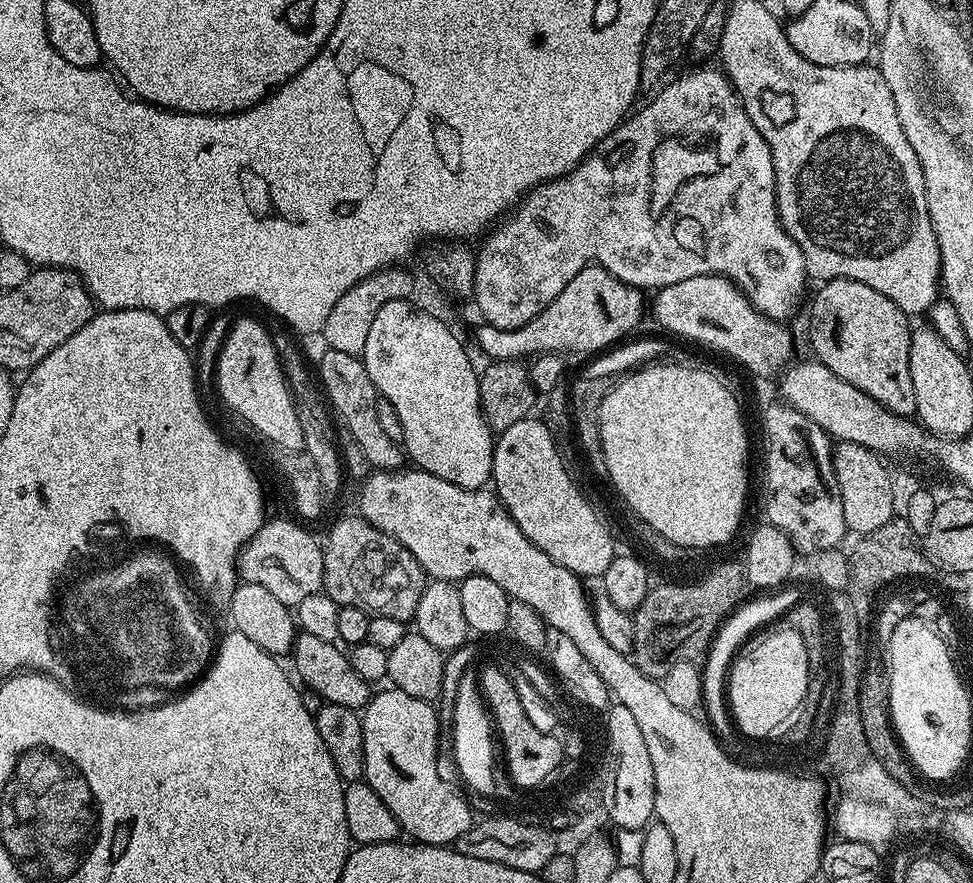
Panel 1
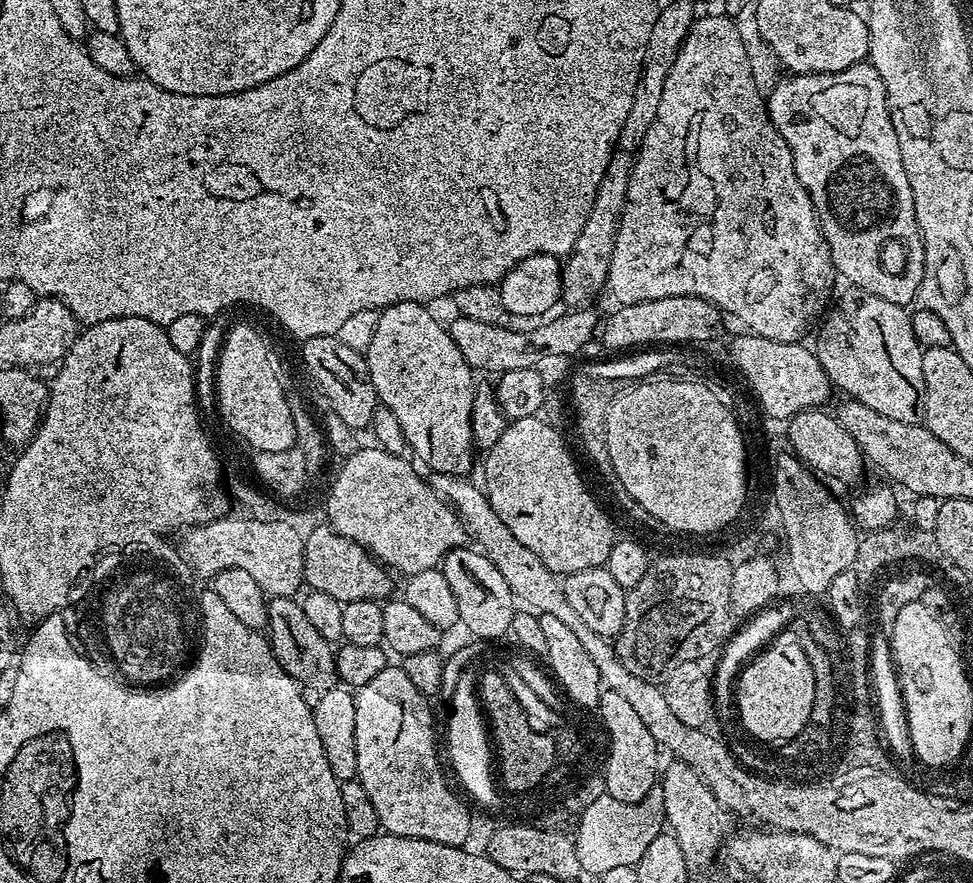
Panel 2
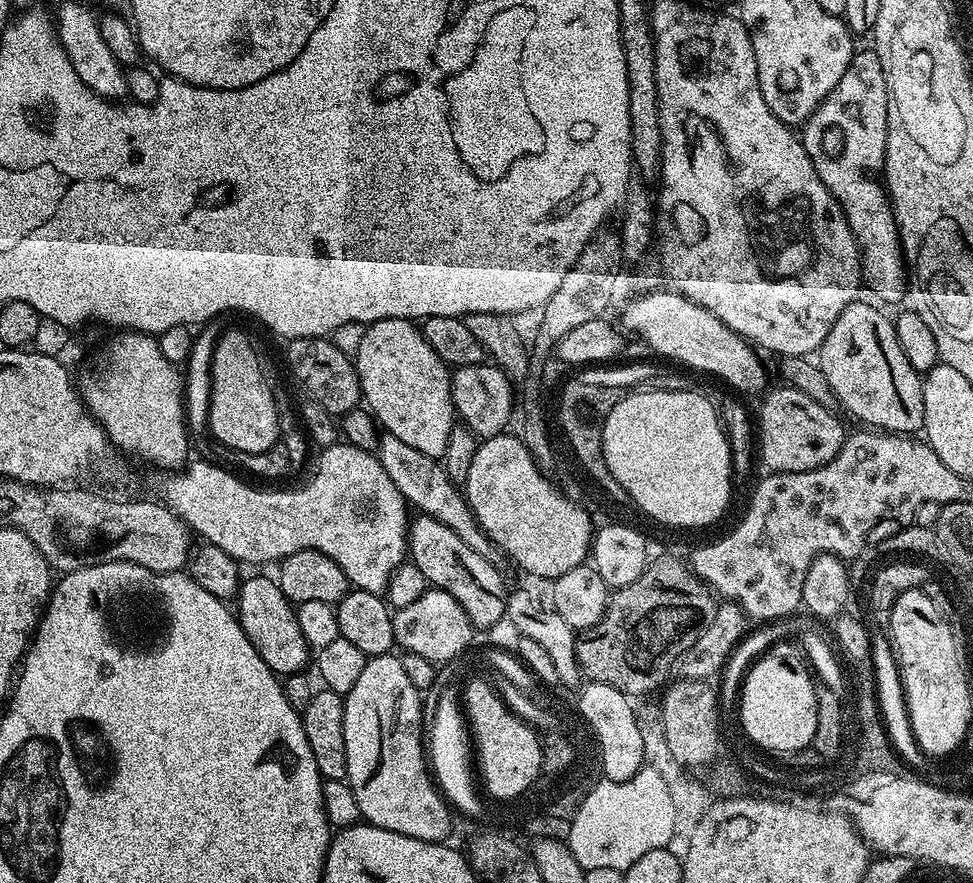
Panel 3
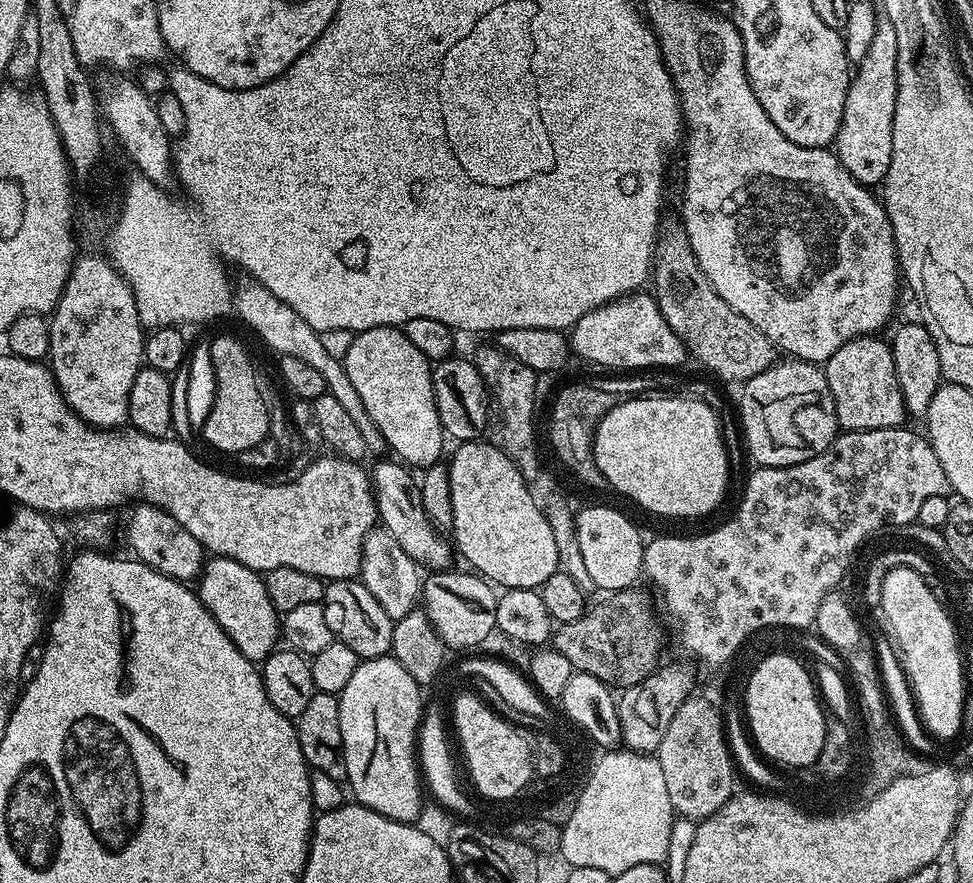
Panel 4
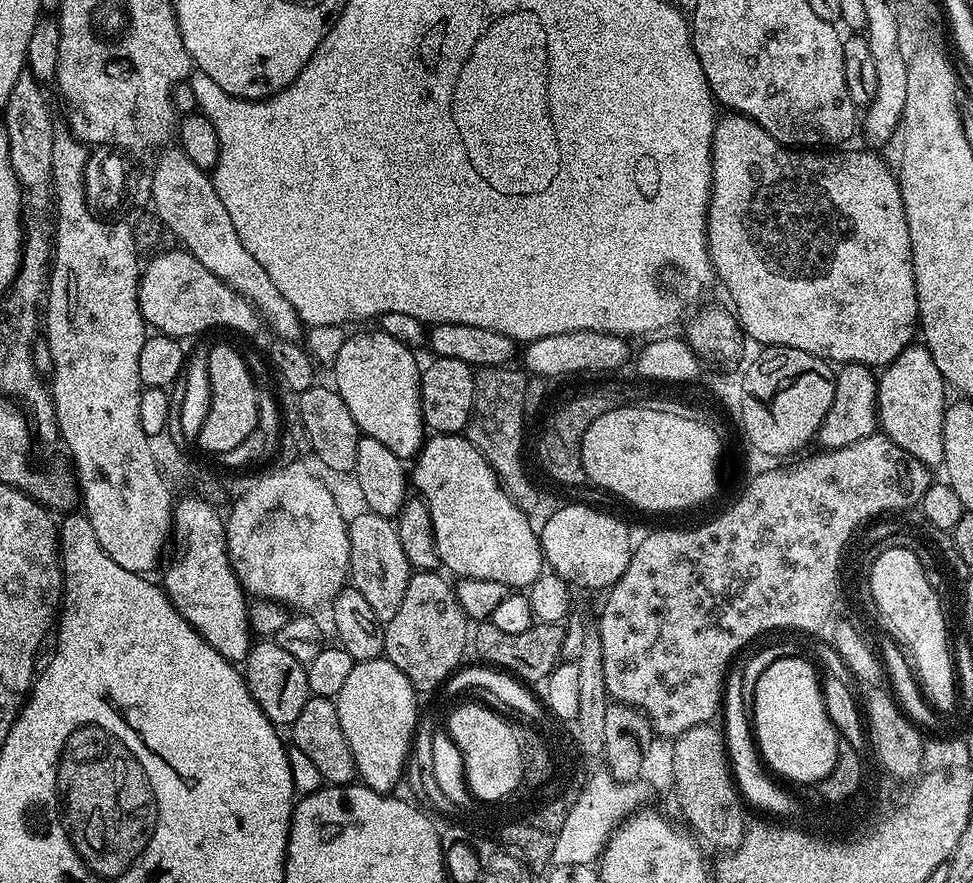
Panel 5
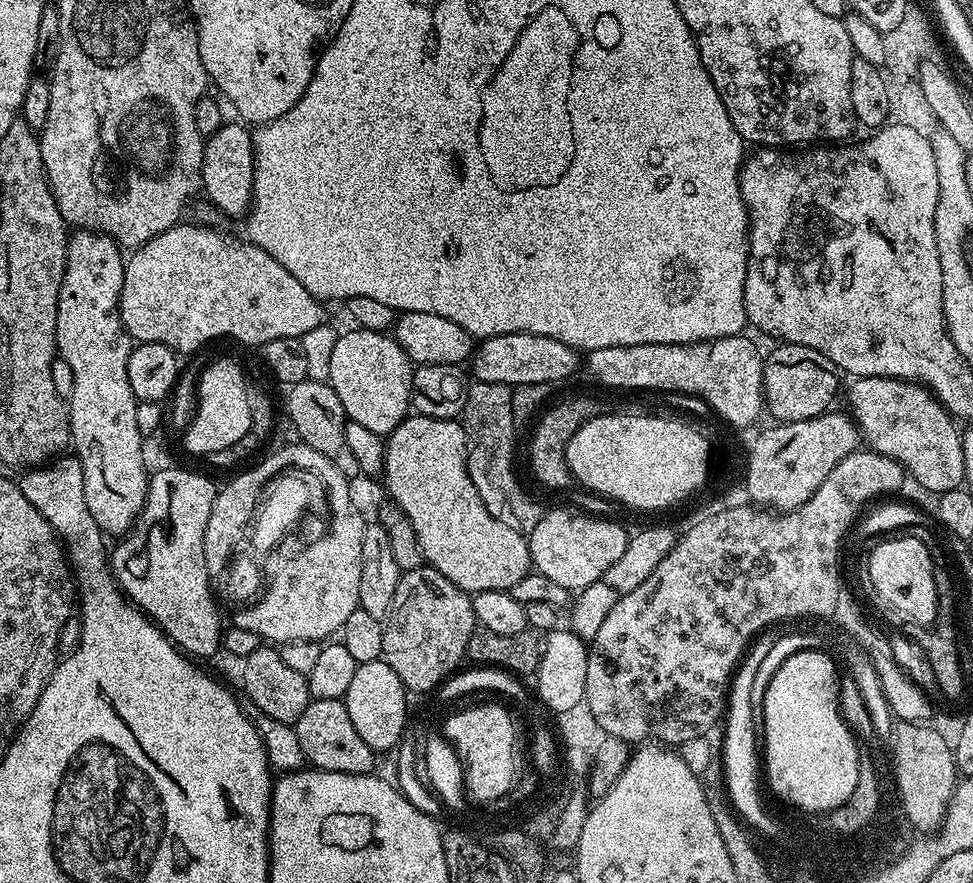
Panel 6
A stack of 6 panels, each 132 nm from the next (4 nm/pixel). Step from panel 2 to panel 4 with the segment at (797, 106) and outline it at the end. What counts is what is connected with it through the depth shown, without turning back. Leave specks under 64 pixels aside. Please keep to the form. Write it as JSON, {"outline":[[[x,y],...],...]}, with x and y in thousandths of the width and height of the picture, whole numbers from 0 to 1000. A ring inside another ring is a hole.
{"outline":[[[912,20],[904,23],[902,34],[894,46],[890,66],[879,74],[869,120],[865,125],[865,143],[857,160],[859,178],[874,193],[882,207],[900,211],[915,193],[915,174],[919,165],[919,120],[923,106],[923,43]]]}

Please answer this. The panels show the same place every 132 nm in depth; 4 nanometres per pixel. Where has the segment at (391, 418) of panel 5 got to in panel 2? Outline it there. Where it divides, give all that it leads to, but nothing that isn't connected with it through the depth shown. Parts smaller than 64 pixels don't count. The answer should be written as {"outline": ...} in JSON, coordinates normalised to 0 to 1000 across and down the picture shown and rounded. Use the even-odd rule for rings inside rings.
{"outline":[[[409,342],[391,353],[388,369],[384,369],[384,383],[380,383],[376,400],[378,422],[387,454],[405,464],[405,473],[409,473],[413,492],[417,492],[422,515],[428,515],[440,529],[441,536],[480,540],[487,514],[483,478],[487,421],[467,392],[459,370],[455,366],[451,367],[438,350],[436,344]]]}

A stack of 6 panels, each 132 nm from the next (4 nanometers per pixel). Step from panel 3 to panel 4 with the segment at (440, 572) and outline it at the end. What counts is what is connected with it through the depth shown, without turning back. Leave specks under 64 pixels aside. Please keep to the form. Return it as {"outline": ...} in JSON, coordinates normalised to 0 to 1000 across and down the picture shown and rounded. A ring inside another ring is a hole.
{"outline":[[[406,520],[391,521],[380,530],[382,558],[386,565],[386,582],[390,592],[401,605],[405,605],[405,614],[421,627],[429,640],[441,639],[441,644],[456,646],[467,631],[467,621],[459,610],[455,612],[453,604],[440,590],[438,578],[434,578],[434,559],[429,540],[414,524]]]}

